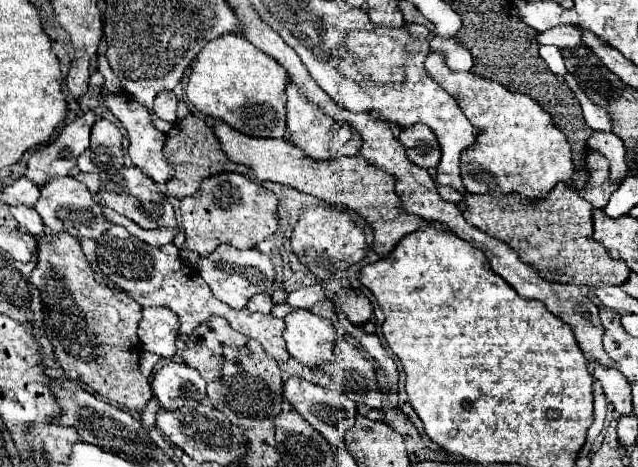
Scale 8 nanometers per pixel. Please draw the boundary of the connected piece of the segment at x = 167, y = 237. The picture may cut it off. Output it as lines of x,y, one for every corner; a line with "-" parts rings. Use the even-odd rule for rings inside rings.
104,206
104,214
106,214
106,218
108,218
112,224
120,224
120,226
124,226
132,236
140,238
142,242
146,242
146,244
150,244
150,246
154,246
154,248
162,248
164,244
170,244
170,242
174,240
174,236
178,234
178,228
144,230
144,228
140,228
138,224
134,224
132,220
120,216
118,212
114,212
114,210
110,210
110,208
106,208
106,206

